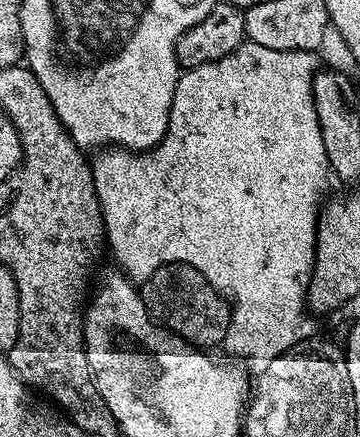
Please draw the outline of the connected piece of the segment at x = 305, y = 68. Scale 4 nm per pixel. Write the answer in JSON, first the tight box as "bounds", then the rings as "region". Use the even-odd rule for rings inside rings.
{"bounds":[92,40,331,375],"region":[[[245,40],[240,47],[236,47],[236,51],[224,55],[224,59],[192,67],[179,76],[166,134],[153,149],[131,151],[125,147],[106,147],[92,161],[94,190],[102,208],[104,237],[118,260],[117,268],[135,283],[148,280],[161,265],[191,265],[193,269],[200,271],[200,275],[204,275],[204,279],[208,279],[208,283],[212,283],[212,287],[230,302],[230,322],[224,349],[231,353],[227,353],[231,358],[237,359],[254,375],[262,373],[264,367],[272,363],[272,359],[287,353],[301,341],[315,336],[315,318],[308,312],[306,289],[310,286],[310,276],[314,270],[314,248],[318,238],[322,192],[326,189],[326,177],[331,176],[328,155],[324,151],[324,138],[320,136],[320,123],[316,119],[312,91],[314,74],[320,69],[318,56],[317,52],[308,51],[272,51],[272,47],[260,47],[260,43]]]}

